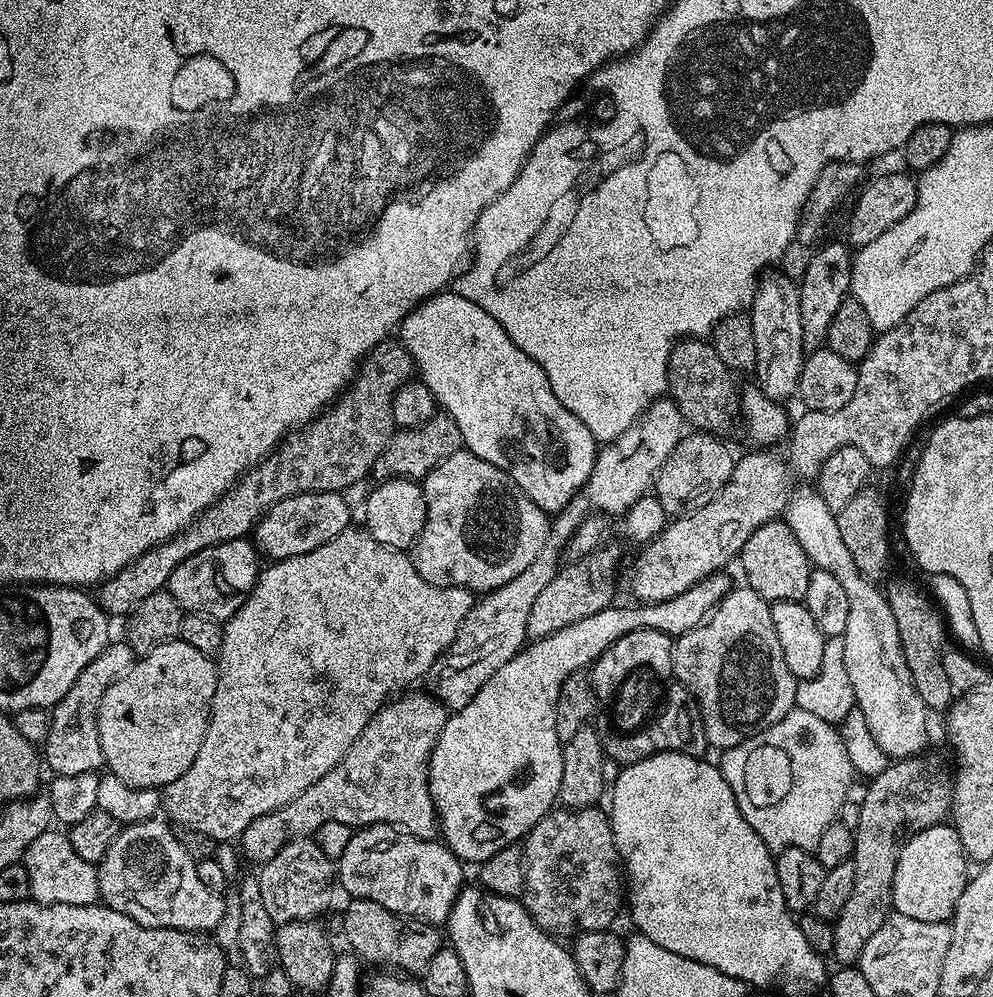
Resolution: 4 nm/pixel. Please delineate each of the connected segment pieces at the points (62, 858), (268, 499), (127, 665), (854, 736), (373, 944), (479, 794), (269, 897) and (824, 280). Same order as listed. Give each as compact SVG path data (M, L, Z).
M63 831L38 834L25 850L22 863L30 876L30 897L37 904L86 906L100 900L97 865L86 862L86 858L78 858Z
M389 338L371 348L358 369L356 379L336 397L331 407L321 412L309 424L305 424L302 430L293 431L285 436L275 452L265 456L255 468L248 469L228 489L225 496L220 497L205 512L200 513L196 519L189 522L179 534L170 537L162 544L156 544L150 550L146 550L146 554L142 554L134 562L130 562L117 576L111 576L110 579L103 581L98 588L100 607L108 613L109 617L127 617L128 613L134 610L134 606L138 606L138 602L142 602L142 598L150 598L150 594L161 591L167 585L170 574L174 574L174 570L178 570L178 566L182 566L182 562L186 562L186 558L198 554L198 550L213 548L222 542L245 539L255 529L260 518L265 516L275 504L282 502L282 498L290 498L294 494L306 494L307 492L343 493L344 488L358 483L364 475L367 477L371 473L374 462L378 462L378 458L386 450L392 433L397 431L392 413L394 394L403 384L413 379L413 376L412 356L399 339Z
M109 642L102 654L98 654L98 658L94 658L94 662L90 662L90 666L86 666L78 678L74 678L74 686L70 686L64 697L52 705L50 730L42 745L42 760L47 771L49 768L49 773L58 776L86 774L100 772L105 767L102 742L98 742L98 706L102 702L102 694L106 694L106 690L119 676L125 676L137 659L137 653L127 642Z
M828 638L824 642L824 654L822 656L822 670L814 674L814 678L806 678L796 685L796 707L802 710L810 710L818 714L818 718L829 719L828 708L851 708L844 716L844 725L839 725L840 737L844 739L846 754L852 763L853 773L860 772L865 778L871 778L882 774L882 770L887 768L890 760L884 755L878 743L871 737L870 729L866 724L866 718L857 710L854 687L850 684L850 677L846 674L845 659L843 657L843 642L840 638Z
M358 900L347 901L348 909L344 912L344 936L353 953L361 961L373 960L376 964L393 964L393 969L404 974L423 974L430 966L430 958L442 946L442 936L431 924L420 920L396 916L390 910L378 906L378 902Z
M717 574L669 600L644 602L636 606L640 608L603 608L598 614L590 614L590 618L582 618L582 622L574 622L546 638L525 643L506 666L494 670L486 686L474 694L470 703L449 715L428 763L428 789L436 807L439 831L448 849L460 861L473 860L473 865L479 866L503 848L519 845L529 830L557 807L562 786L564 744L555 729L556 707L559 691L568 675L591 665L609 646L618 642L618 638L639 628L653 628L673 638L694 630L729 591L727 578Z
M297 838L282 846L282 850L278 850L278 854L274 854L274 858L259 869L258 877L262 902L266 904L266 911L276 926L295 920L315 921L328 908L328 887L334 884L334 861L318 848L312 838Z
M841 242L841 244L826 244L819 248L815 249L817 252L809 258L808 265L804 268L804 281L800 280L798 284L801 298L802 342L805 349L808 350L825 347L830 322L834 322L834 314L838 314L838 306L842 306L842 302L849 299L852 286L852 262L854 256L849 245Z

